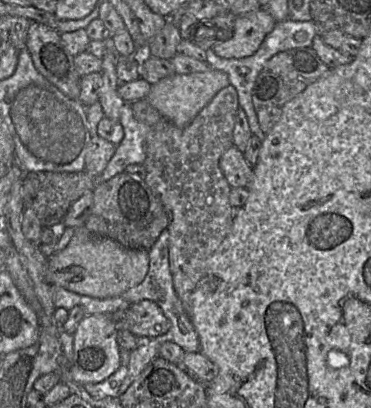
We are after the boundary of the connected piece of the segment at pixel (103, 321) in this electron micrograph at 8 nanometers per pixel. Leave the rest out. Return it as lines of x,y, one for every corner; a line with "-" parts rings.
111,314
85,315
73,334
73,358
70,367
72,378
79,384
99,383
112,375
121,365
120,347

